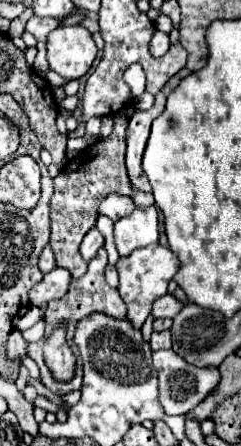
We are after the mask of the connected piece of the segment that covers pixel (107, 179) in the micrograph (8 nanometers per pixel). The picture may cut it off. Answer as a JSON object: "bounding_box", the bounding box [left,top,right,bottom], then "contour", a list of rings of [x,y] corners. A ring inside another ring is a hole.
{"bounding_box":[49,115,133,277],"contour":[[[115,115],[113,133],[109,139],[99,139],[95,145],[83,149],[67,161],[61,173],[55,177],[55,193],[51,197],[51,237],[49,245],[55,253],[57,267],[63,267],[71,273],[71,277],[81,277],[87,271],[87,263],[79,253],[79,243],[85,233],[95,227],[99,215],[99,203],[109,193],[133,193],[127,171],[125,171],[125,131],[127,131],[127,115]]]}

